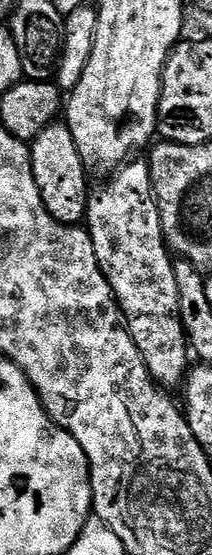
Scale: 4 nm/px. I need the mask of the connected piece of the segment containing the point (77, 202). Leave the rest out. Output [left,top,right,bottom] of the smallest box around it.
[30,123,90,226]

